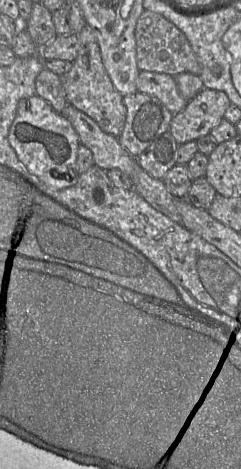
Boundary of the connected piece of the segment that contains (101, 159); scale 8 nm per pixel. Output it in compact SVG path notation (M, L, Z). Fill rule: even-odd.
M67 105L60 114L72 124L79 136L80 143L91 150L96 166L105 171L118 169L132 179L137 159L127 152L118 138L104 132L92 118L72 105Z

